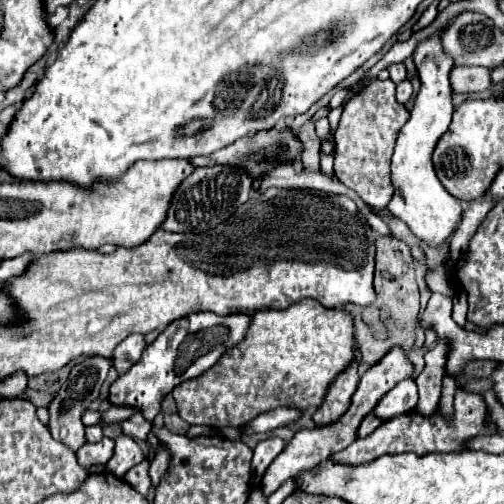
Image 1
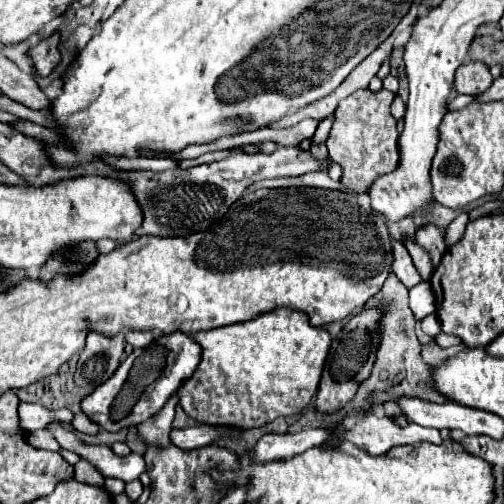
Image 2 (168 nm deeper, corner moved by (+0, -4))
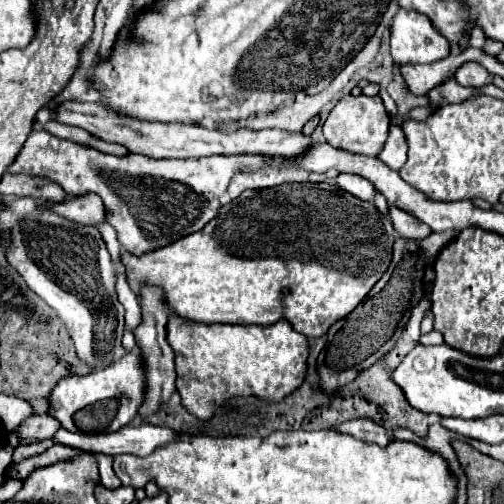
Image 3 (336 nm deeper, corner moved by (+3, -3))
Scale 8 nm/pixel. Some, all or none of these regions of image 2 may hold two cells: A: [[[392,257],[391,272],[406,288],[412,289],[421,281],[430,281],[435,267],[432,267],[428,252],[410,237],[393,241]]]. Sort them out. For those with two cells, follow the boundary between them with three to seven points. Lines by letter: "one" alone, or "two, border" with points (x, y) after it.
A: two, border (402, 240), (411, 257), (413, 266), (423, 280)

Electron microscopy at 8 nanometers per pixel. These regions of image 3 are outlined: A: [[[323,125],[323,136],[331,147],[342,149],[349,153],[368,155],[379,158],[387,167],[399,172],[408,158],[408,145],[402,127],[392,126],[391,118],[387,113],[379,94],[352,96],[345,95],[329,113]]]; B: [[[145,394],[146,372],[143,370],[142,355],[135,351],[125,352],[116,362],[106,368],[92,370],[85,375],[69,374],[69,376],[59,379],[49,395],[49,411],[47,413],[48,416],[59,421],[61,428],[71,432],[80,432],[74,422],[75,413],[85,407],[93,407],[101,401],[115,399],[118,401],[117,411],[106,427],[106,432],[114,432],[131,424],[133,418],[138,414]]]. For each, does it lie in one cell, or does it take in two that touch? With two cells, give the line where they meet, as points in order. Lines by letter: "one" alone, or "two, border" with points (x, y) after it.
A: two, border (391, 125), (388, 128), (383, 147), (377, 154), (378, 157)
B: one

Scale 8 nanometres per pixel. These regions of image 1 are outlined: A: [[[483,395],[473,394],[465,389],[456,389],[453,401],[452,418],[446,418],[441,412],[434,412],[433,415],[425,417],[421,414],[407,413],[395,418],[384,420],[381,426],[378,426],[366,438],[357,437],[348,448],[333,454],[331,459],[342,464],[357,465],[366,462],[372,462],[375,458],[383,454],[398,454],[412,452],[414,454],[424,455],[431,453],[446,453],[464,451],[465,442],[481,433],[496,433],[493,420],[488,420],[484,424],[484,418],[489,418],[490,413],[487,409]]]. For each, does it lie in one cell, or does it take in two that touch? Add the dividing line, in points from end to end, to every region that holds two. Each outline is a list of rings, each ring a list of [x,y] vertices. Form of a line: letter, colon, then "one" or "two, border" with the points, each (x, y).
A: one

